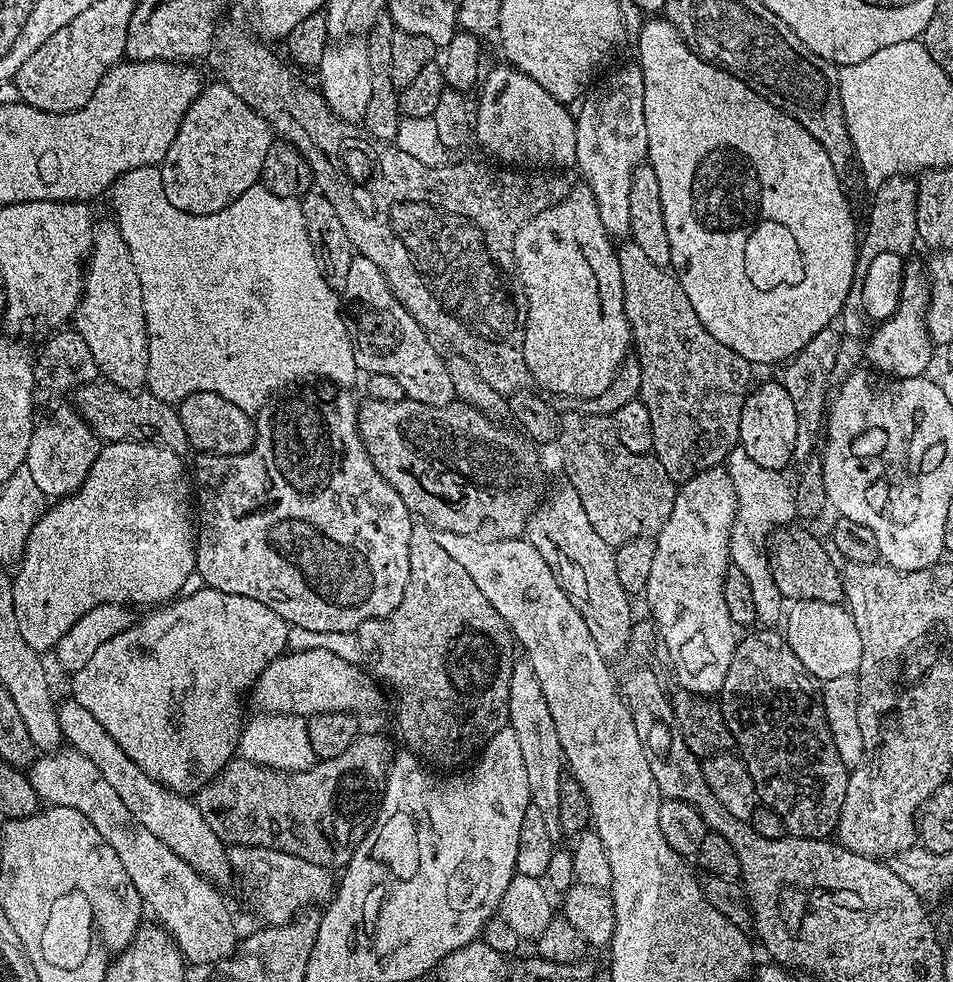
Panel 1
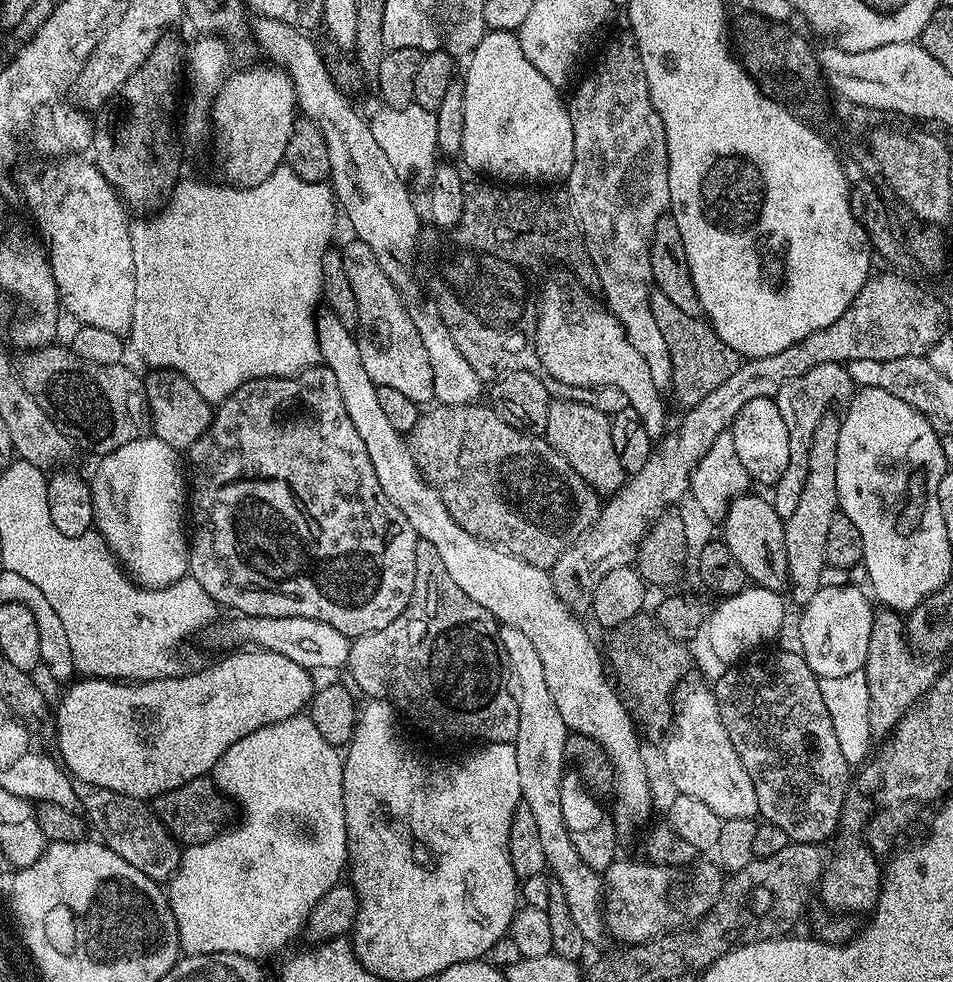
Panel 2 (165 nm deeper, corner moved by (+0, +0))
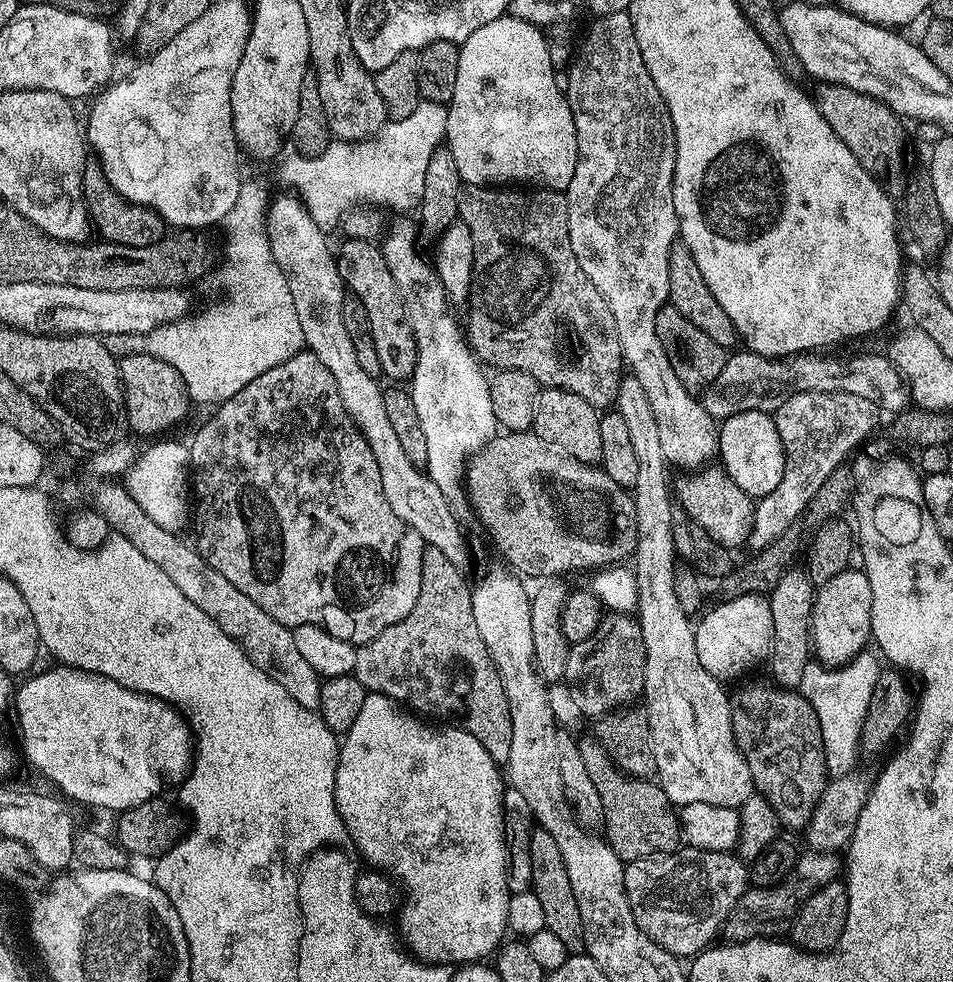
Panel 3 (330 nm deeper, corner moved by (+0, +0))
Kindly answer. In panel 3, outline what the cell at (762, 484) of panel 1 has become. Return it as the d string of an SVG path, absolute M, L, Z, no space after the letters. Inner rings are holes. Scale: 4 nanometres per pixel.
M615 12L614 14L606 14L605 16L596 16L593 19L593 24L589 26L588 33L584 36L584 41L576 48L576 53L572 56L572 61L568 64L568 84L566 80L566 95L568 97L568 105L574 114L574 128L578 134L578 162L574 170L574 178L570 178L570 186L566 189L568 198L568 233L570 234L570 246L574 250L574 254L578 258L578 266L582 266L582 270L586 270L586 278L590 278L590 282L594 282L594 286L598 286L598 294L602 294L602 298L606 298L606 306L610 306L610 314L614 314L614 322L618 326L618 342L620 343L620 354L623 363L626 365L627 371L634 377L638 378L638 382L642 385L642 390L646 390L646 398L650 398L650 410L654 410L654 422L658 422L658 435L660 445L662 445L662 454L667 458L669 465L682 465L682 468L689 466L701 465L704 459L712 456L715 457L718 452L718 424L711 416L708 416L704 410L704 405L693 393L688 391L686 386L682 386L682 382L678 382L678 374L674 374L674 366L670 366L670 358L666 358L666 350L662 346L662 342L656 333L656 319L658 318L658 310L668 303L668 287L670 286L670 250L678 243L680 234L680 219L674 210L674 166L676 165L676 135L674 134L674 122L670 118L670 110L666 106L666 102L662 98L662 94L658 94L658 86L654 86L654 78L650 78L650 70L646 70L646 62L642 62L642 50L638 50L638 38L634 34L634 26L632 18L628 12Z

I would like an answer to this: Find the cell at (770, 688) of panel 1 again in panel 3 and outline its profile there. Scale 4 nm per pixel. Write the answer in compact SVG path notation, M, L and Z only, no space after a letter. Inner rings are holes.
M756 684L740 692L732 692L732 729L738 750L750 766L753 789L772 803L785 829L803 829L812 817L814 806L829 782L828 771L824 765L822 730L810 702L796 690L781 689L770 685Z

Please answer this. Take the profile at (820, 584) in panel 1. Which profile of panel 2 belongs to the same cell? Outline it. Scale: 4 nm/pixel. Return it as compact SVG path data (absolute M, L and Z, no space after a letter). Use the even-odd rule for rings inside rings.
M745 494L733 500L728 505L728 513L724 515L722 527L722 539L725 546L738 558L738 566L746 570L749 581L757 588L769 588L775 592L783 593L789 587L789 577L786 556L786 538L784 537L785 521L781 520L780 515L774 510L771 499L760 496Z

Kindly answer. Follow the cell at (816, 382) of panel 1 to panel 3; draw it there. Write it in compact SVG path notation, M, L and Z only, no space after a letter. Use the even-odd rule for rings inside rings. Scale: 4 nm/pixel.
M799 392L774 413L778 438L782 438L784 473L782 482L778 482L778 486L774 486L770 494L755 501L752 529L746 541L753 553L762 551L791 523L805 515L808 503L814 498L818 488L875 430L876 415L878 409L874 402L858 398L858 394L841 392Z

